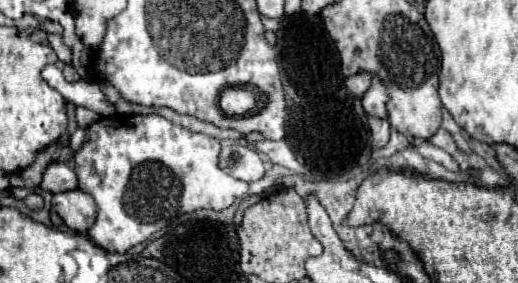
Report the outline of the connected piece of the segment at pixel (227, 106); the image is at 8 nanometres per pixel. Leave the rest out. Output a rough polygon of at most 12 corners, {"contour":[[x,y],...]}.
{"contour":[[246,86],[226,88],[220,106],[228,116],[258,108],[258,94]]}

